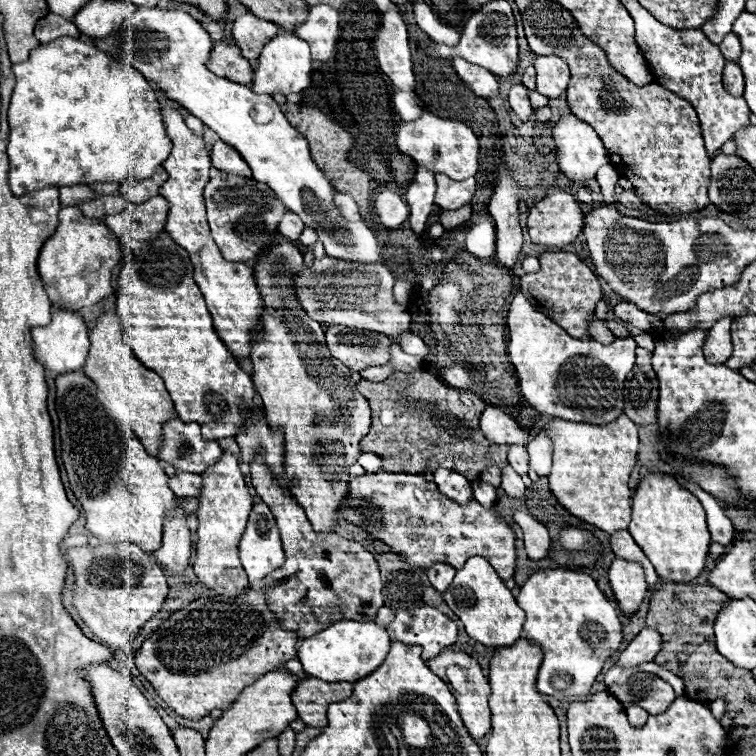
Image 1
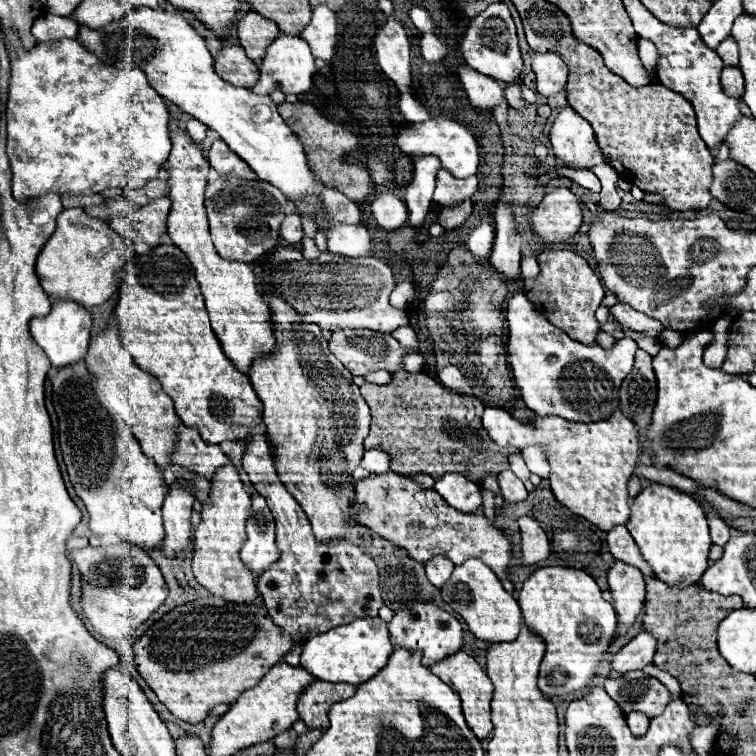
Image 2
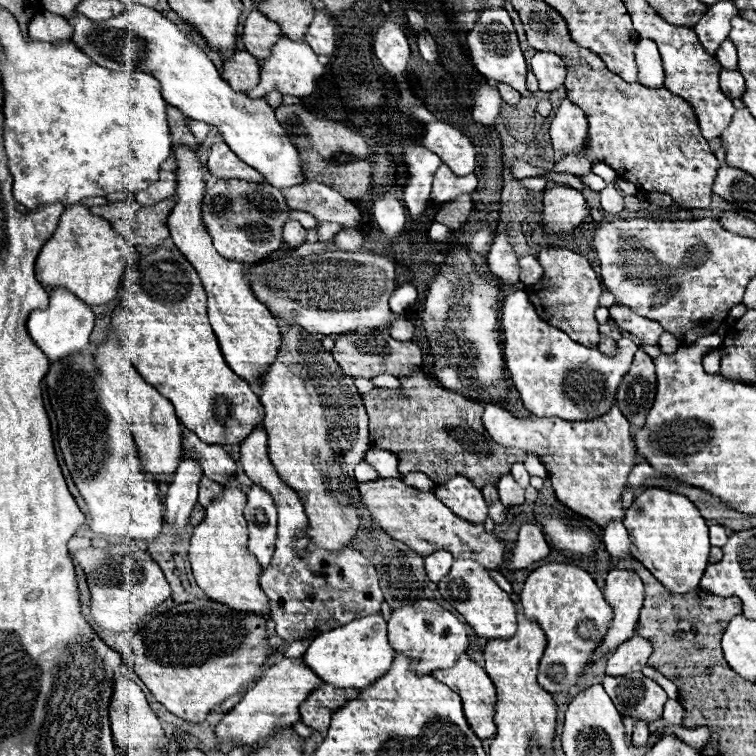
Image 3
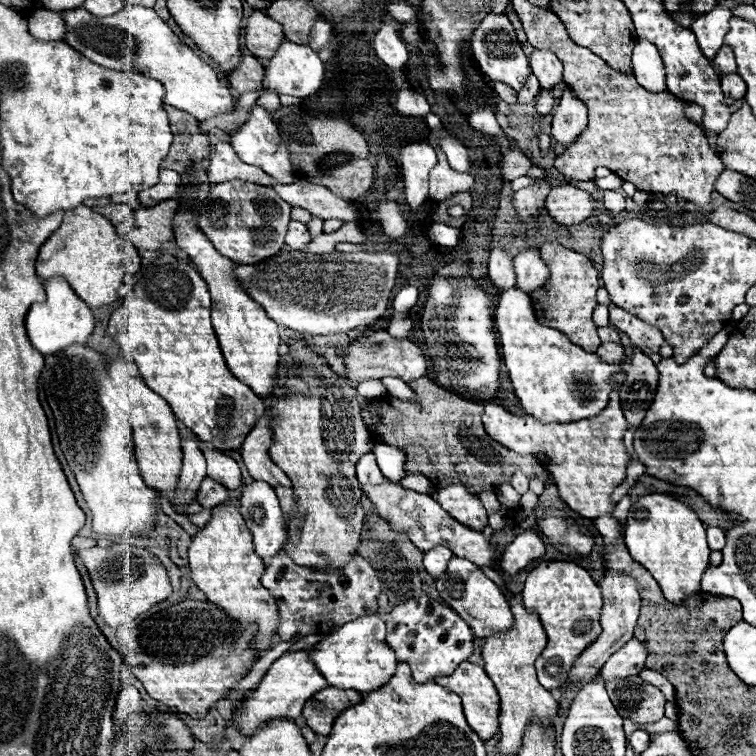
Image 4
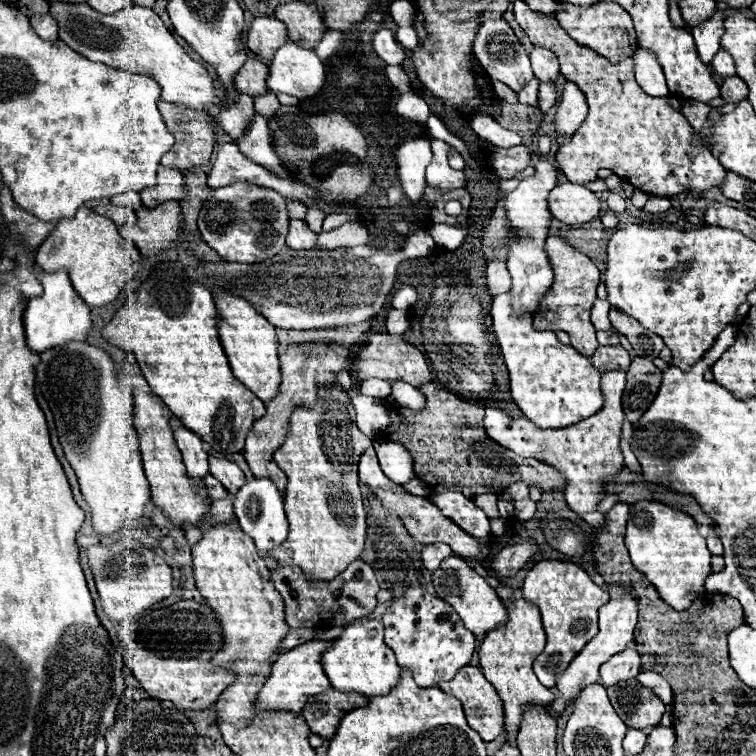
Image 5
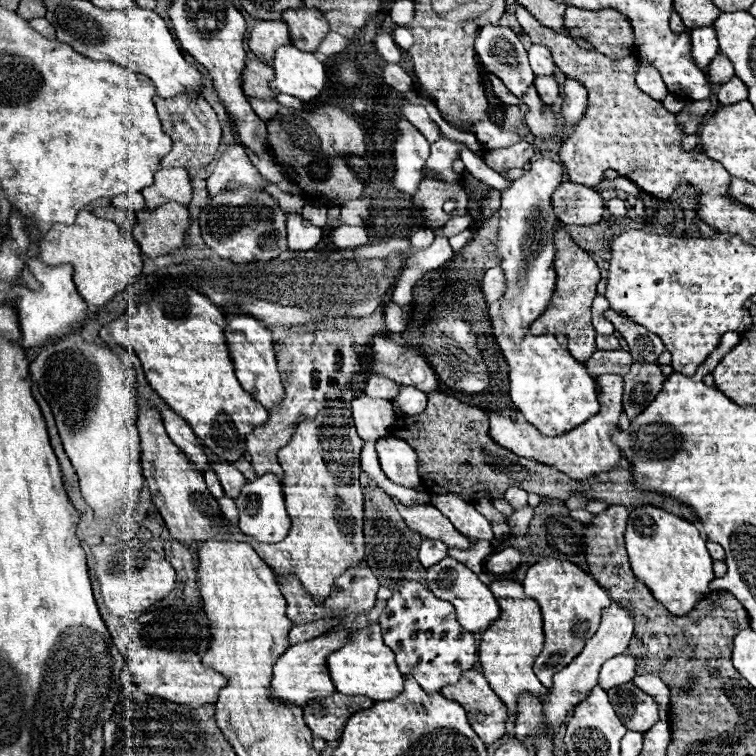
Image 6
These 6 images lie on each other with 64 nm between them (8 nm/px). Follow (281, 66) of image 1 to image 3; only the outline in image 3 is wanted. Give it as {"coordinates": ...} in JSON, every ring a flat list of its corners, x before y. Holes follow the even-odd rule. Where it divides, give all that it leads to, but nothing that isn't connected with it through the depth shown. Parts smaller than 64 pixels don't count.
{"coordinates":[[280,38,276,42,276,46,272,48,272,56,266,58,264,66,262,66,262,80,256,88,252,88,250,92,246,92,248,96,264,96,272,90,280,92,280,94,290,94,290,96,310,96,316,88,318,78,322,76,324,66,318,62,318,56,312,52,312,48,306,42,292,42,288,38]]}

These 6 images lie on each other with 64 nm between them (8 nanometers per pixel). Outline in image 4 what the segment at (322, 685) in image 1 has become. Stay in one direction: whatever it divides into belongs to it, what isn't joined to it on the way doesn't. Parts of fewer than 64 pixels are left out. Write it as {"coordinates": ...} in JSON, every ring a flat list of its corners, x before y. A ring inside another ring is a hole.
{"coordinates":[[326,688,316,692,302,708,302,716,306,724,322,736,328,736,334,720,338,714,342,714,346,708,362,702,362,694,356,690,338,690,338,688]]}

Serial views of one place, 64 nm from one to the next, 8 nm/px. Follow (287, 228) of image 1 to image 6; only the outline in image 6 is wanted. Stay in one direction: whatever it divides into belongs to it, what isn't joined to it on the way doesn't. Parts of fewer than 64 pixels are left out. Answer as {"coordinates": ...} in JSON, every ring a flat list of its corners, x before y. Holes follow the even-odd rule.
{"coordinates":[[286,214,286,226,288,226,288,238,290,238,288,248,290,250,306,252,318,246,322,230,312,226,308,220,304,220,302,214]]}

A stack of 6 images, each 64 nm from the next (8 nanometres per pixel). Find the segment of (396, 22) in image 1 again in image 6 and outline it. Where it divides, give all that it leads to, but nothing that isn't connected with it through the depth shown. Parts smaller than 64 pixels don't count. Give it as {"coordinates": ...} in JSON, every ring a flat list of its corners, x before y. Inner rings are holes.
{"coordinates":[[380,32,378,38,376,38,376,48,382,54,382,58,386,58,388,62,392,62,392,64,400,62,400,48,394,44,394,40,392,40,390,34]]}

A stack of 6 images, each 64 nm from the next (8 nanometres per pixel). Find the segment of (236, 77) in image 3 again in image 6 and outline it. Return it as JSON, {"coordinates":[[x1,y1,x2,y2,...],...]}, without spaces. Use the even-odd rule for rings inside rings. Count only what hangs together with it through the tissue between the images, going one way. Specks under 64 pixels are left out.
{"coordinates":[[248,62,244,68,242,88,246,96,260,98,260,100,272,100,278,96,278,92,270,88,272,78,274,78,274,70,270,66,262,62]]}

